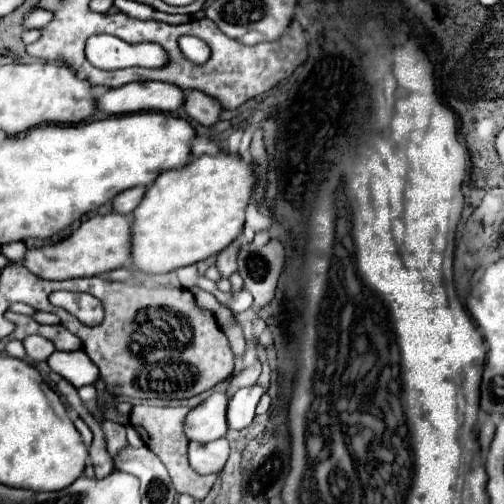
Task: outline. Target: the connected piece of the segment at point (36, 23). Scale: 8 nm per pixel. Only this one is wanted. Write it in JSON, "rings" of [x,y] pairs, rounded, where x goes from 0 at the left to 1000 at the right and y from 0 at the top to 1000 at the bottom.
{"rings":[[[71,18],[48,38],[48,54],[52,58],[83,58],[99,38],[103,38],[103,26],[95,26],[87,18]]]}

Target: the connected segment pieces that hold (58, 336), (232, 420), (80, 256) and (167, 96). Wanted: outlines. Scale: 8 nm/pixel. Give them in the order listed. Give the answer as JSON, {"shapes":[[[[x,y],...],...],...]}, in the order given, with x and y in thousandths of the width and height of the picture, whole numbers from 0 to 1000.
{"shapes":[[[[103,645],[107,649],[107,688],[111,692],[123,692],[123,696],[151,696],[151,692],[163,692],[167,681],[163,673],[155,673],[151,665],[143,665],[135,653],[127,653],[123,645]]],[[[512,764],[468,776],[468,784],[452,800],[452,819],[448,819],[456,851],[476,855],[500,839],[504,812],[508,812],[508,800],[520,788],[520,780],[528,780],[528,772],[520,772]]],[[[238,423],[179,431],[163,438],[163,446],[139,470],[107,486],[56,494],[44,526],[52,526],[56,538],[83,554],[151,554],[151,546],[183,550],[234,530],[250,530],[258,518],[258,450],[258,431],[250,435]]],[[[321,161],[250,165],[190,188],[190,220],[210,228],[246,228],[270,220],[349,220],[361,212],[365,181]]]]}

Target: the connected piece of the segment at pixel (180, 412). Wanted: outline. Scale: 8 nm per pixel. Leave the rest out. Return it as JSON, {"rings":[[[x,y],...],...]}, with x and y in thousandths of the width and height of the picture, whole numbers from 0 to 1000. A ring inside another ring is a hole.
{"rings":[[[266,804],[262,815],[258,815],[258,843],[282,863],[282,875],[290,879],[290,887],[310,899],[321,919],[329,923],[337,946],[341,946],[341,958],[349,966],[353,978],[369,978],[385,990],[405,990],[425,954],[429,954],[429,942],[397,942],[389,938],[377,919],[373,919],[373,903],[369,903],[369,891],[373,891],[373,871],[361,855],[361,835],[369,827],[369,819],[377,815],[377,808],[298,808],[298,804]]]}

